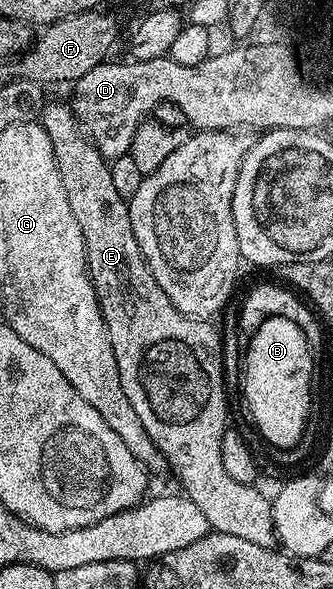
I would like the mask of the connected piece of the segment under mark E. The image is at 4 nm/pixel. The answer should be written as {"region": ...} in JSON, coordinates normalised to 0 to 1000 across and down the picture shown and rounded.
{"region":[[[144,170],[123,187],[123,209],[147,229],[147,243],[159,243],[171,290],[183,290],[183,312],[195,316],[195,338],[207,338],[207,351],[243,385],[243,399],[255,402],[261,458],[273,469],[279,494],[297,509],[303,535],[315,542],[375,677],[387,677],[390,689],[411,701],[411,711],[423,711],[423,725],[435,725],[447,745],[459,745],[459,752],[498,779],[511,801],[526,801],[526,810],[550,829],[541,832],[580,854],[592,854],[595,864],[616,873],[625,900],[712,908],[724,915],[748,915],[748,922],[823,927],[832,907],[808,844],[766,823],[712,820],[712,813],[700,813],[700,806],[676,800],[676,786],[664,779],[664,745],[688,727],[688,667],[670,645],[661,560],[649,553],[643,559],[631,543],[571,538],[532,528],[508,501],[483,494],[471,474],[459,474],[423,433],[411,399],[399,399],[399,372],[384,336],[366,334],[351,324],[327,273],[297,260],[282,241],[252,224],[216,180],[198,170]]]}

